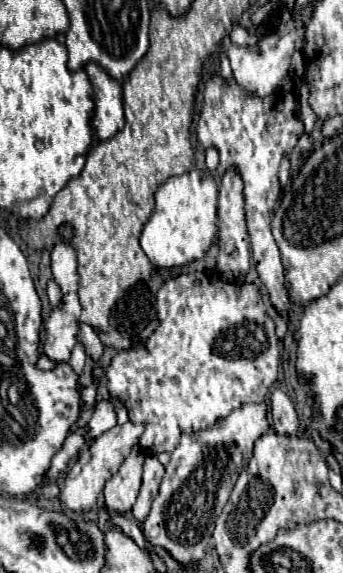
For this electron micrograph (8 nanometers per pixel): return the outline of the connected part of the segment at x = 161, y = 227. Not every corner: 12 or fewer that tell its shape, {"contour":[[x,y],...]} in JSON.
{"contour":[[207,170],[169,178],[139,236],[155,268],[205,256],[217,184]]}

